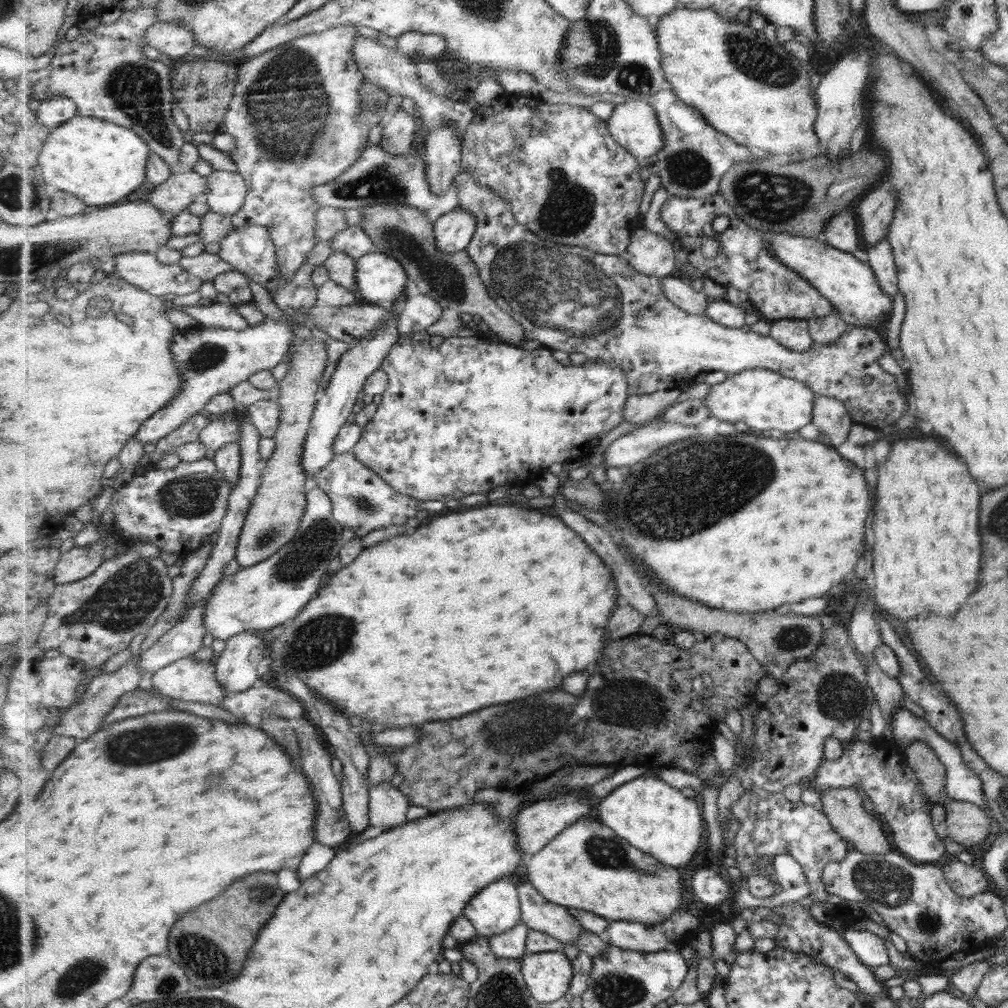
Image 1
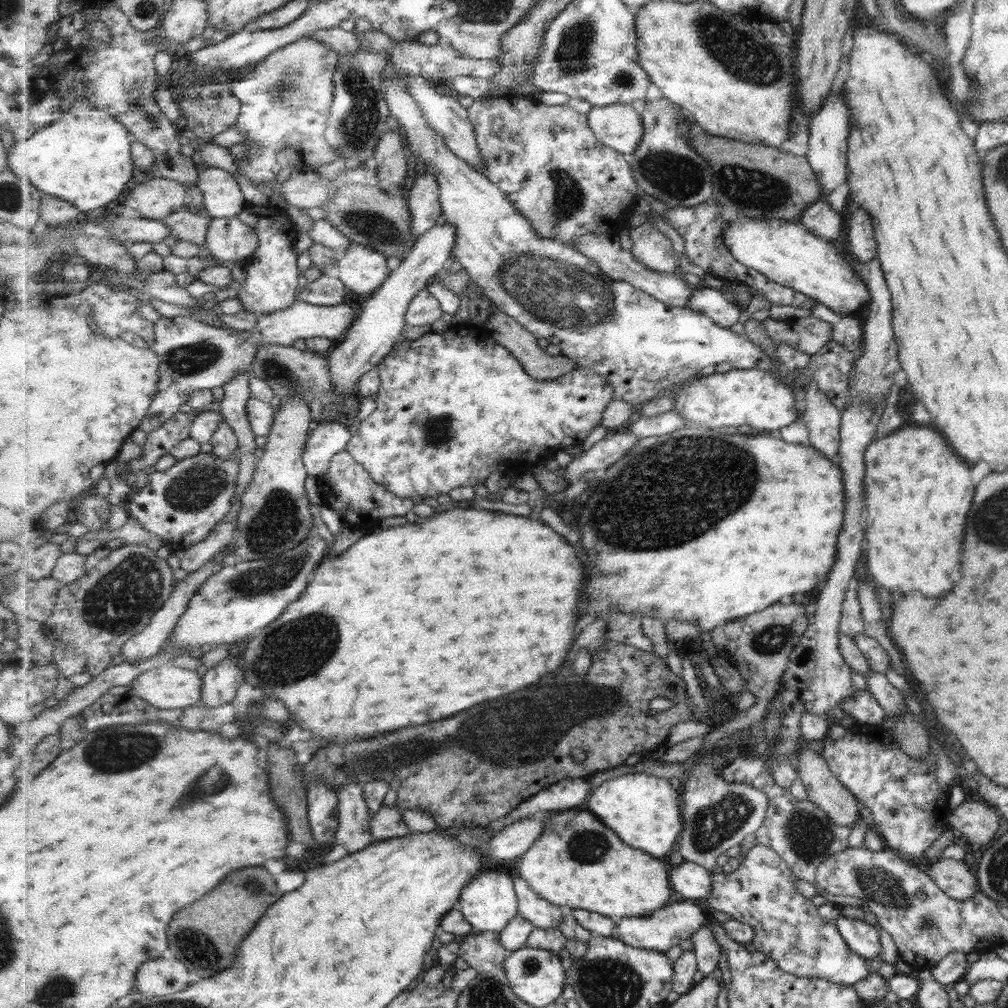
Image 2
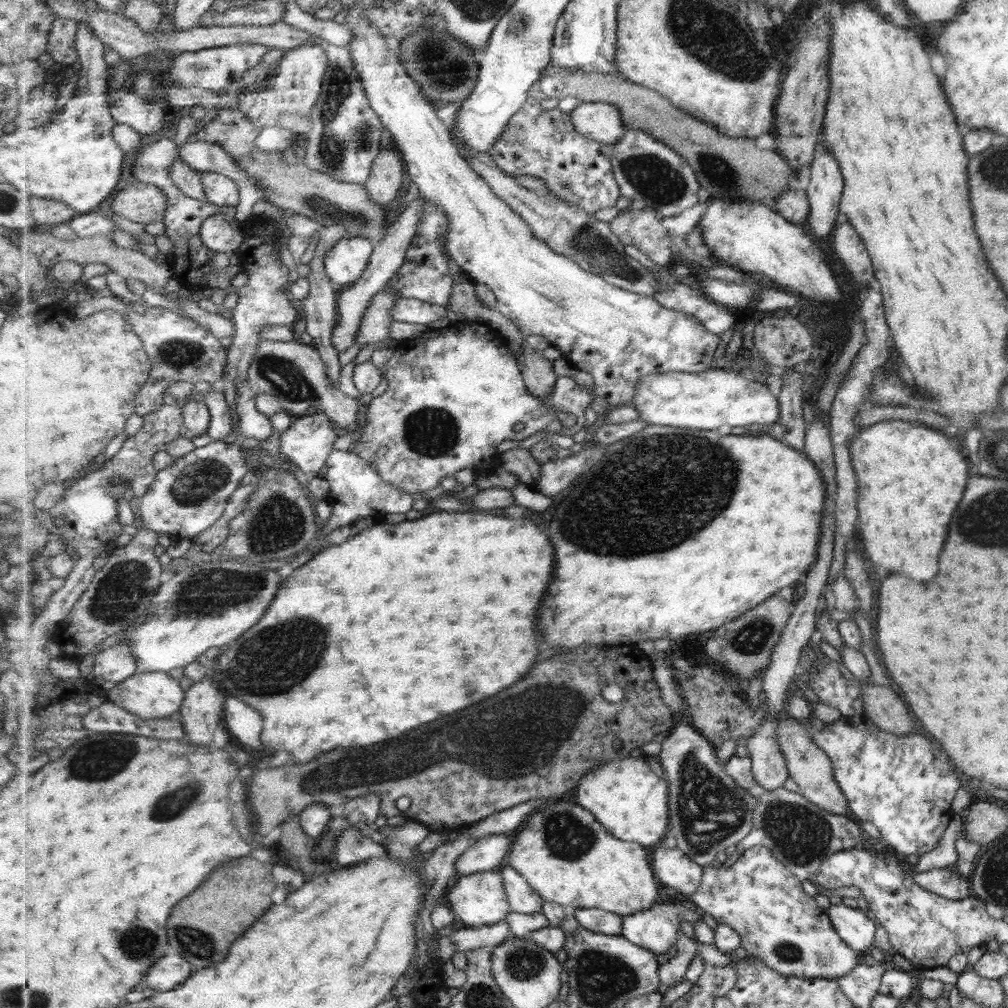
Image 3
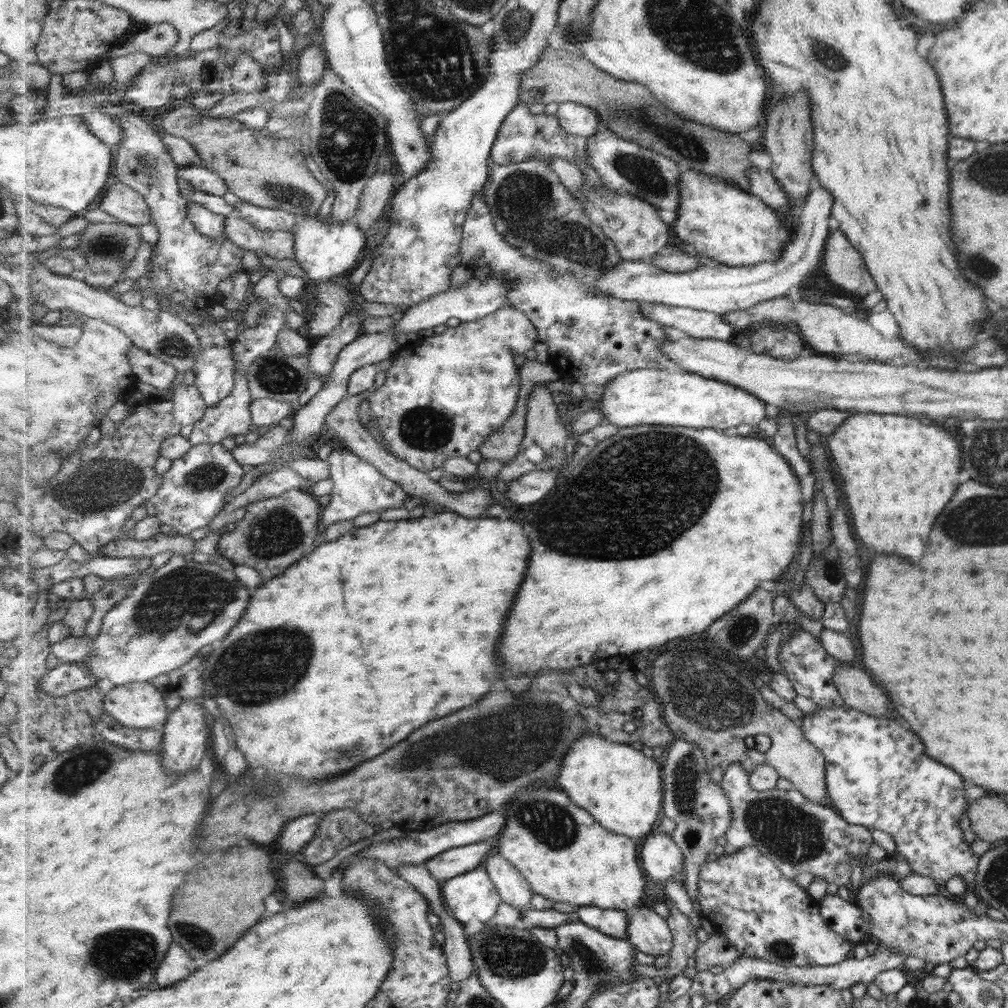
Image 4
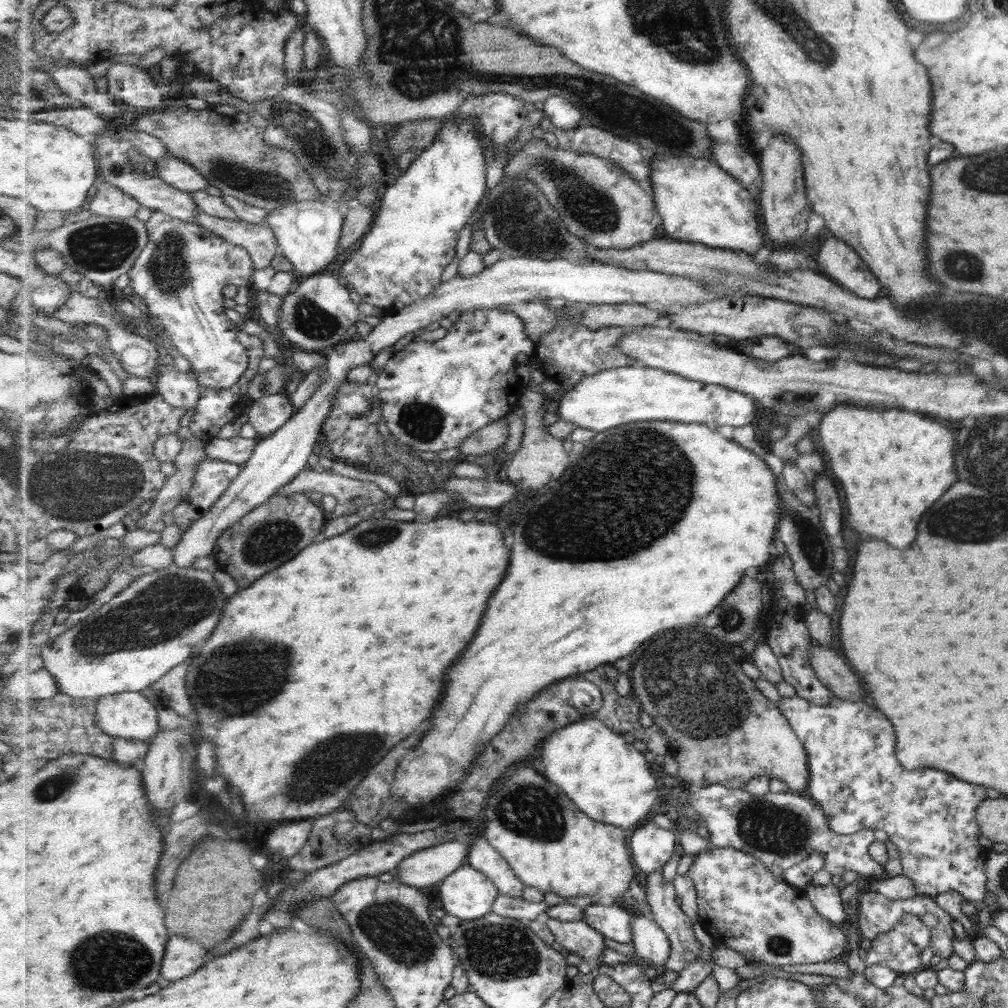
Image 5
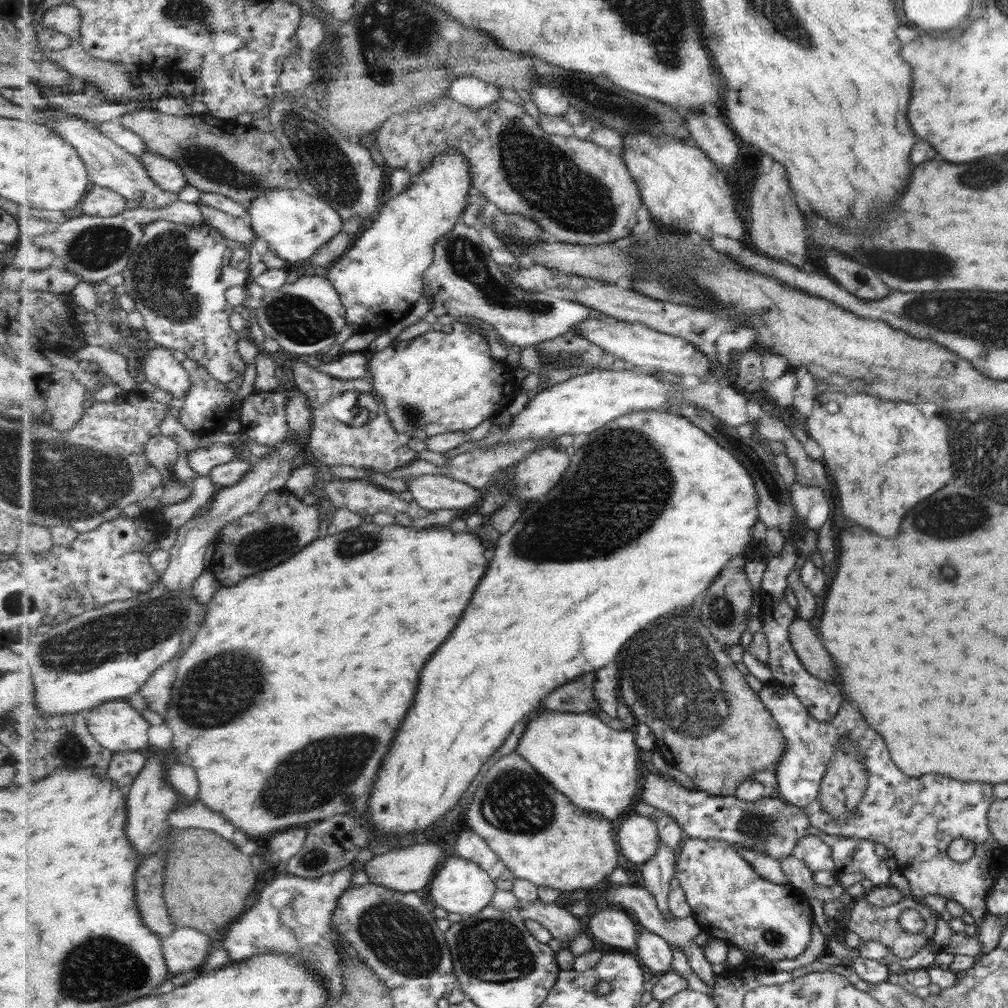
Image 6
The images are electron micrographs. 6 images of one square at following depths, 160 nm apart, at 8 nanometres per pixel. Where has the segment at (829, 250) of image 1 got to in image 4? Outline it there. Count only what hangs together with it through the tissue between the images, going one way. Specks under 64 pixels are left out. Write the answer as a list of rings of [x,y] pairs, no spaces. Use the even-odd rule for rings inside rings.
[[[753,167],[746,172],[750,192],[720,176],[708,175],[698,170],[685,171],[680,176],[680,207],[676,223],[672,226],[682,242],[693,245],[705,259],[713,263],[729,266],[751,266],[759,263],[775,262],[785,252],[785,246],[793,239],[793,233],[783,226],[782,212],[788,209],[789,199],[786,190],[778,183],[770,171]]]

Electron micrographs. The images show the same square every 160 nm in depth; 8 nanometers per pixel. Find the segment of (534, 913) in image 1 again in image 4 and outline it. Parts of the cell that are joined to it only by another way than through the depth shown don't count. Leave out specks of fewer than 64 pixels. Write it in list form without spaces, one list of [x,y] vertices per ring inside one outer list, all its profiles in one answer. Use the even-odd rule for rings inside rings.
[[[492,855],[485,860],[483,867],[494,880],[502,900],[525,910],[535,894],[525,875],[513,866],[503,855]]]

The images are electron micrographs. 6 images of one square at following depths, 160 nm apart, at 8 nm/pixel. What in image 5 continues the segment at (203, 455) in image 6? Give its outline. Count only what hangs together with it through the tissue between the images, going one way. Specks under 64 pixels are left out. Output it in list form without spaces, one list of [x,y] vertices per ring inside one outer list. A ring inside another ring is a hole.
[[[237,435],[230,439],[213,437],[204,441],[203,446],[209,459],[217,459],[243,466],[251,459],[260,440],[260,436],[242,438]]]

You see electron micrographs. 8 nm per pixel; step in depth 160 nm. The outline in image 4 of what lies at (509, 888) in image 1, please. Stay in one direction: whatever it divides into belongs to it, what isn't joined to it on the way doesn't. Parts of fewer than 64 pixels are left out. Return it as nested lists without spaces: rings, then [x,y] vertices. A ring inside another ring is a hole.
[[[483,866],[444,881],[442,895],[449,914],[463,924],[473,919],[488,924],[503,902],[494,880]]]

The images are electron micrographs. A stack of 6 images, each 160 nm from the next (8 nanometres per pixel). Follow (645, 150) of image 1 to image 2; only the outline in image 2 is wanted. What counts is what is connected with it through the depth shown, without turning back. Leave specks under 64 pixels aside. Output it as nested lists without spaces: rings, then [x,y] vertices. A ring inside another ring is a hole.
[[[627,103],[594,106],[588,121],[602,144],[629,157],[639,148],[645,132],[642,114]]]

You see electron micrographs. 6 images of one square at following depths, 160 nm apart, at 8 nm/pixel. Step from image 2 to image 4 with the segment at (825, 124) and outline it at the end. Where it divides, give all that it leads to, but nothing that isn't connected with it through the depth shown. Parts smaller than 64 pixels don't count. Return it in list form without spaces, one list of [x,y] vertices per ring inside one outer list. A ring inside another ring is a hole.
[[[820,185],[810,192],[805,207],[798,218],[793,239],[785,246],[785,252],[775,262],[759,263],[751,266],[729,266],[723,263],[705,264],[689,272],[672,273],[648,260],[628,261],[623,259],[617,266],[605,271],[594,281],[599,292],[612,294],[623,300],[638,300],[641,303],[656,302],[667,306],[693,308],[725,314],[747,310],[760,302],[787,295],[801,285],[817,264],[823,240],[827,238],[827,220],[833,199],[831,193]]]

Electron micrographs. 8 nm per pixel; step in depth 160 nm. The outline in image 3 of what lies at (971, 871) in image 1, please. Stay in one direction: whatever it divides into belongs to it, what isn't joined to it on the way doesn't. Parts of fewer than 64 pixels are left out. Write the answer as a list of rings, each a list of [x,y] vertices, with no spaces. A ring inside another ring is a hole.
[[[954,866],[935,868],[927,872],[917,872],[912,876],[912,879],[923,890],[949,900],[961,900],[971,894],[969,893],[967,879],[961,877]]]

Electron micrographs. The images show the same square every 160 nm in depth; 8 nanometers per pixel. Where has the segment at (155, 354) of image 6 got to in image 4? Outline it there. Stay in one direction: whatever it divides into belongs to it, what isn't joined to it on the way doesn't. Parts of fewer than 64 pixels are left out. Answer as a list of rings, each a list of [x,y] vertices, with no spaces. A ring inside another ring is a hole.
[[[183,384],[174,388],[172,401],[174,417],[182,426],[194,426],[201,421],[208,406],[195,384]]]

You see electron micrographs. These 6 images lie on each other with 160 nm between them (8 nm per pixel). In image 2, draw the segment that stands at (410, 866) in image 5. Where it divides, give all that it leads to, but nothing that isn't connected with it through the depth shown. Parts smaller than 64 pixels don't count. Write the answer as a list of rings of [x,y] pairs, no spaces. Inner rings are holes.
[[[586,807],[546,813],[503,827],[493,834],[488,842],[486,858],[492,867],[503,860],[518,860],[519,874],[539,896],[553,904],[574,909],[600,912],[620,920],[625,917],[651,916],[659,908],[674,902],[678,897],[670,881],[671,864],[626,843],[612,828],[603,824],[595,813]]]

